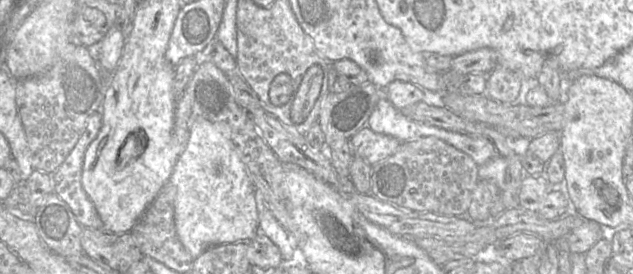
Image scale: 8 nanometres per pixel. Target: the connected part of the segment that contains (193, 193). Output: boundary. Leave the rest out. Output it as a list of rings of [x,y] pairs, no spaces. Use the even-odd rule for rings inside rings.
[[[196,118],[190,123],[187,145],[174,165],[169,182],[176,188],[176,234],[192,258],[197,258],[211,246],[248,242],[258,233],[254,187],[233,143],[219,132],[214,123],[203,118]]]

